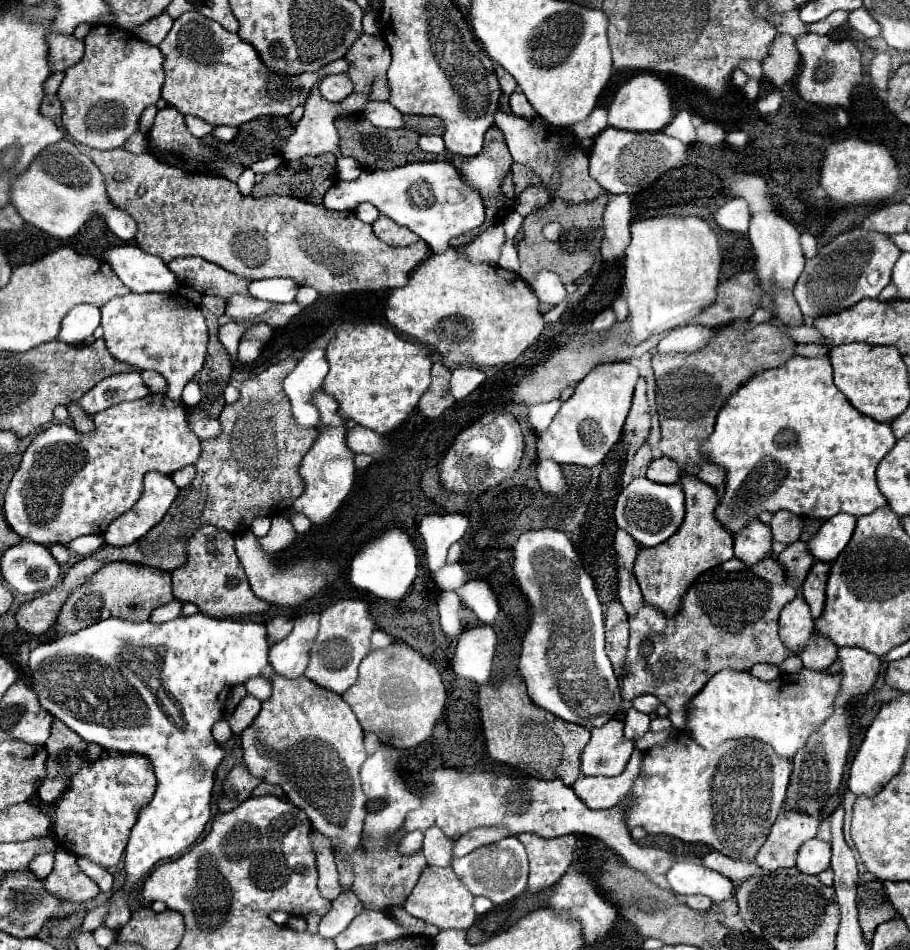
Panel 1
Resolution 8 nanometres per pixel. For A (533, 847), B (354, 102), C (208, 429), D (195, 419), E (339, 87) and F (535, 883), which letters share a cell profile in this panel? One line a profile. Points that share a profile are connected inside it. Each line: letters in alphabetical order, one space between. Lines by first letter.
A F
B
C D
E

